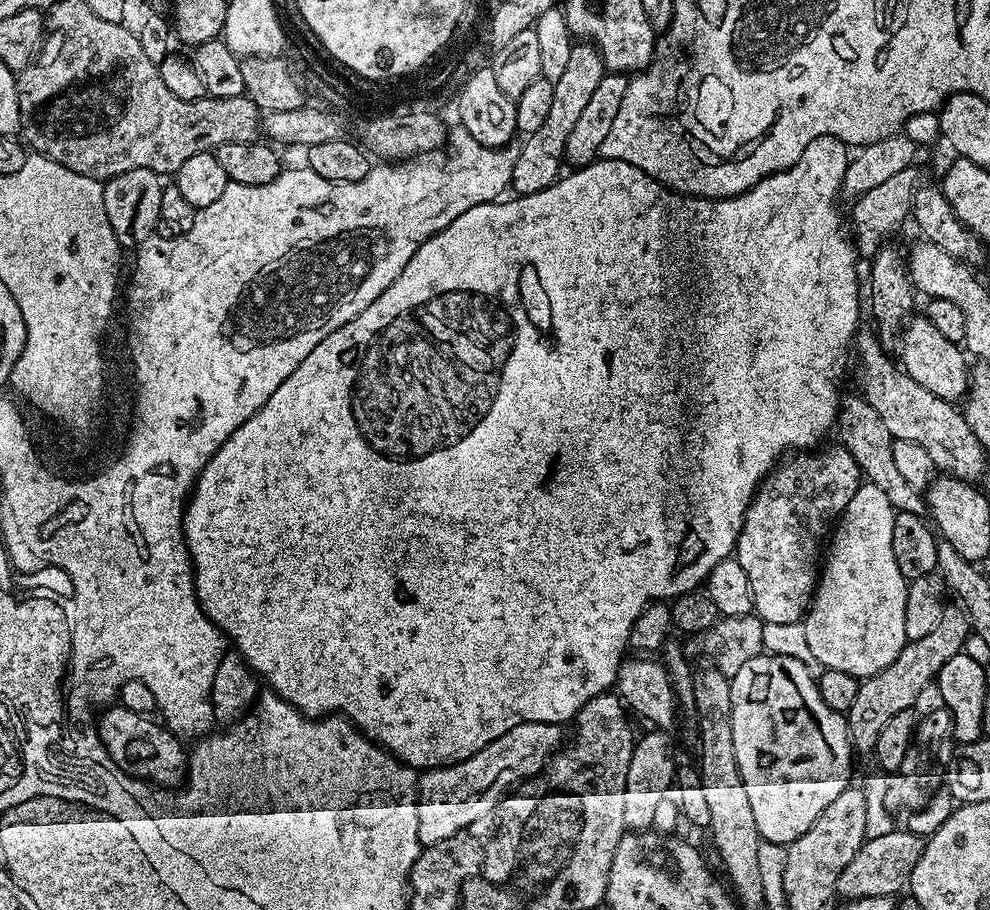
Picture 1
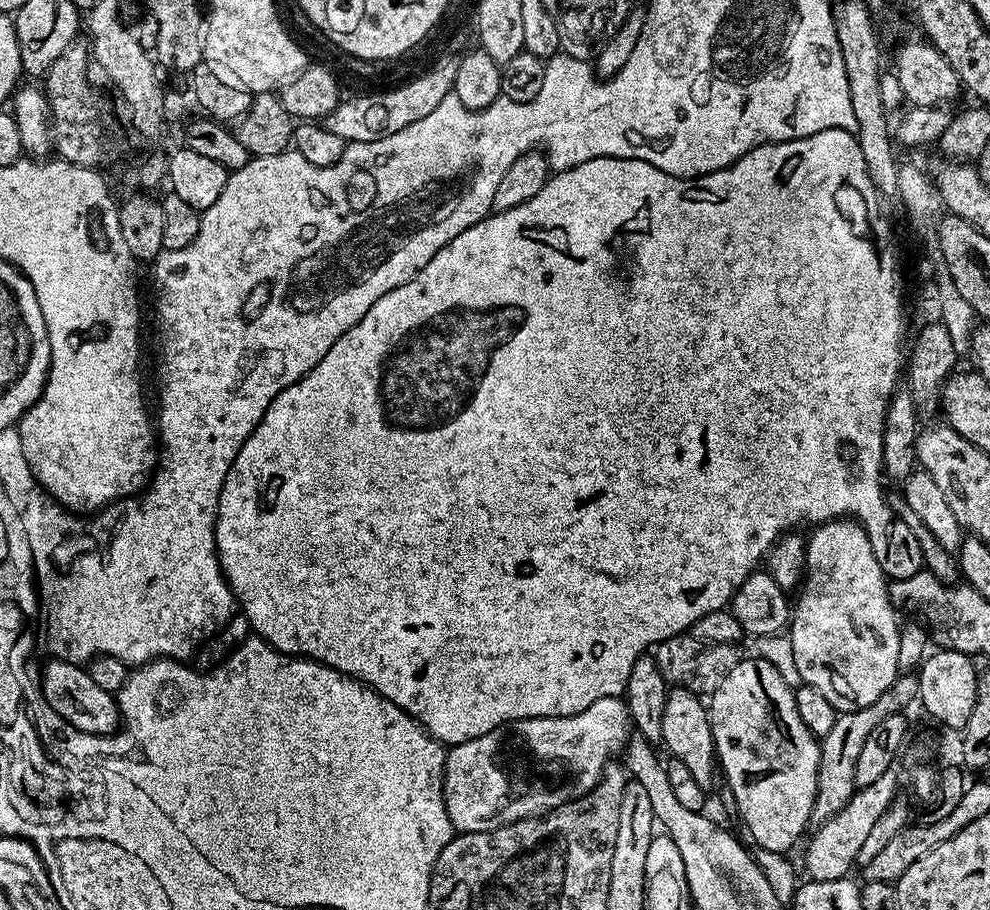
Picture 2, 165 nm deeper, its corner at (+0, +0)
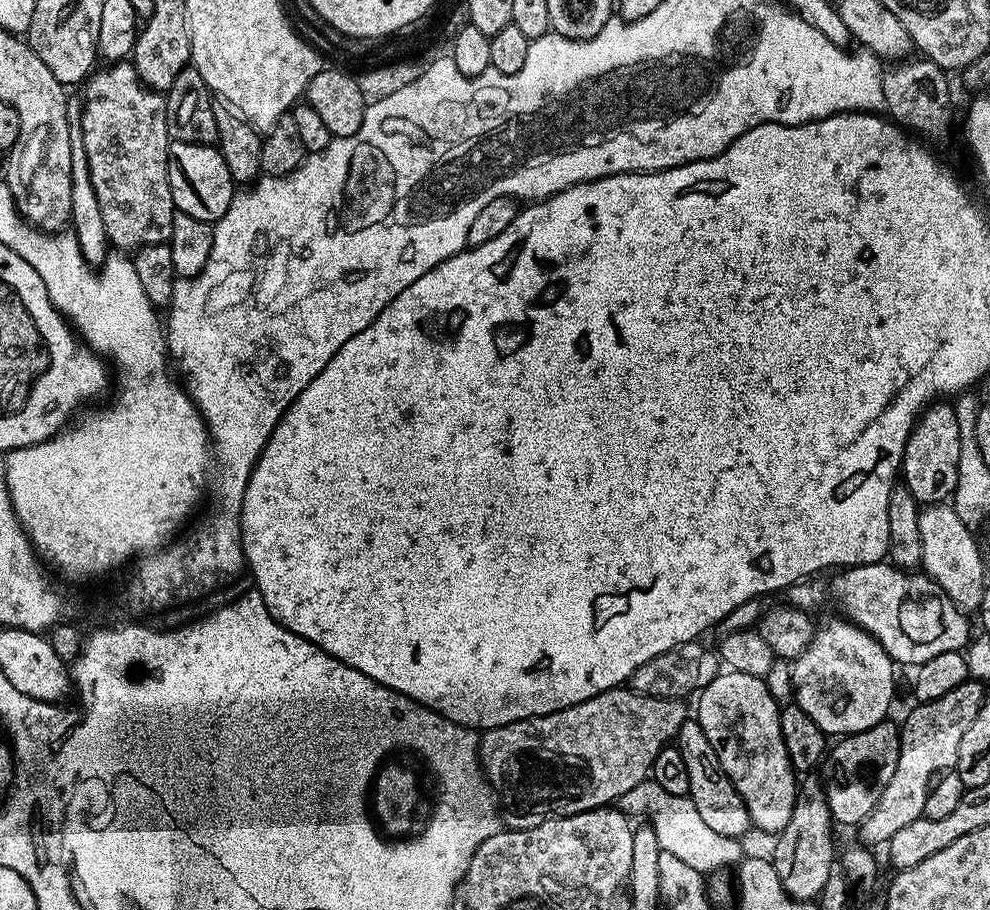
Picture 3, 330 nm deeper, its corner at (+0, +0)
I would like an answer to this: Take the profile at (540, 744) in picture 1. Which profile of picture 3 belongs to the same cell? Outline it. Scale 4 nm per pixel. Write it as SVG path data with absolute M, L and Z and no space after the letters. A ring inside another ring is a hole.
M621 686L573 708L487 729L480 736L480 766L506 809L507 827L533 828L543 820L573 816L591 808L611 805L620 795L642 782L651 773L654 758L658 758L660 751L675 741L676 733L690 716L689 709L687 712L684 706L684 700L639 696L637 692Z

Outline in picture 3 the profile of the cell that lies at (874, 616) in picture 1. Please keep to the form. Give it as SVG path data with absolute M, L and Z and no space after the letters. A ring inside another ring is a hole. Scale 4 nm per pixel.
M836 618L833 624L821 627L810 646L791 665L792 685L796 691L794 702L829 737L849 736L862 730L870 730L870 726L880 724L889 715L888 707L892 704L892 695L896 692L896 676L894 665L886 650L868 632L862 631L851 622Z

